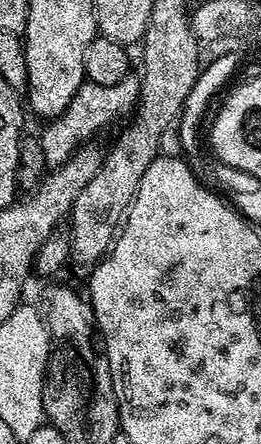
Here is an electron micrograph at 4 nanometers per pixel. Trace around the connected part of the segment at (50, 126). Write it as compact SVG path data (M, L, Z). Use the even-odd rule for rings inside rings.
M128 76L123 82L116 84L83 82L76 96L72 96L72 104L68 104L68 108L64 108L60 116L49 119L43 125L46 127L40 133L40 141L47 167L57 168L64 165L77 150L81 150L91 141L90 137L97 130L112 125L117 118L125 119L138 105L138 84L139 79L134 76Z

